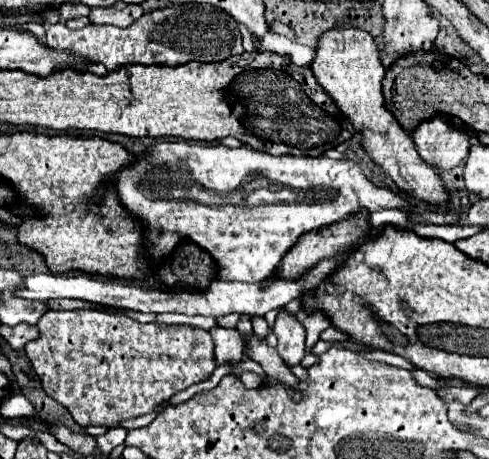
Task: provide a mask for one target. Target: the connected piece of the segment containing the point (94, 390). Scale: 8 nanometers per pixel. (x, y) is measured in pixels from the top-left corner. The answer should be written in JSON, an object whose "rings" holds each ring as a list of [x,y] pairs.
{"rings":[[[49,310],[39,320],[39,340],[25,346],[35,374],[47,396],[65,406],[79,426],[113,428],[121,420],[137,418],[155,410],[155,406],[175,392],[185,390],[217,368],[211,334],[203,328],[189,325],[167,325],[153,322],[141,324],[127,316],[99,310]]]}

